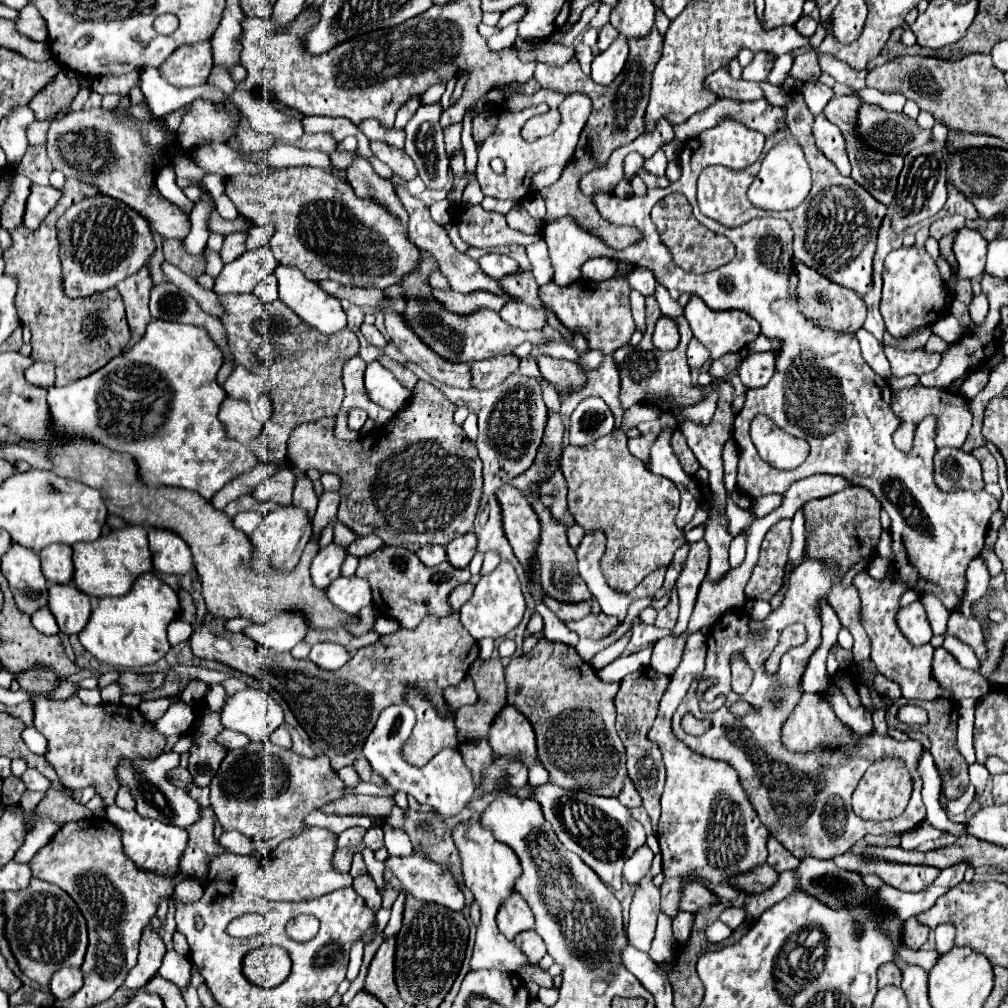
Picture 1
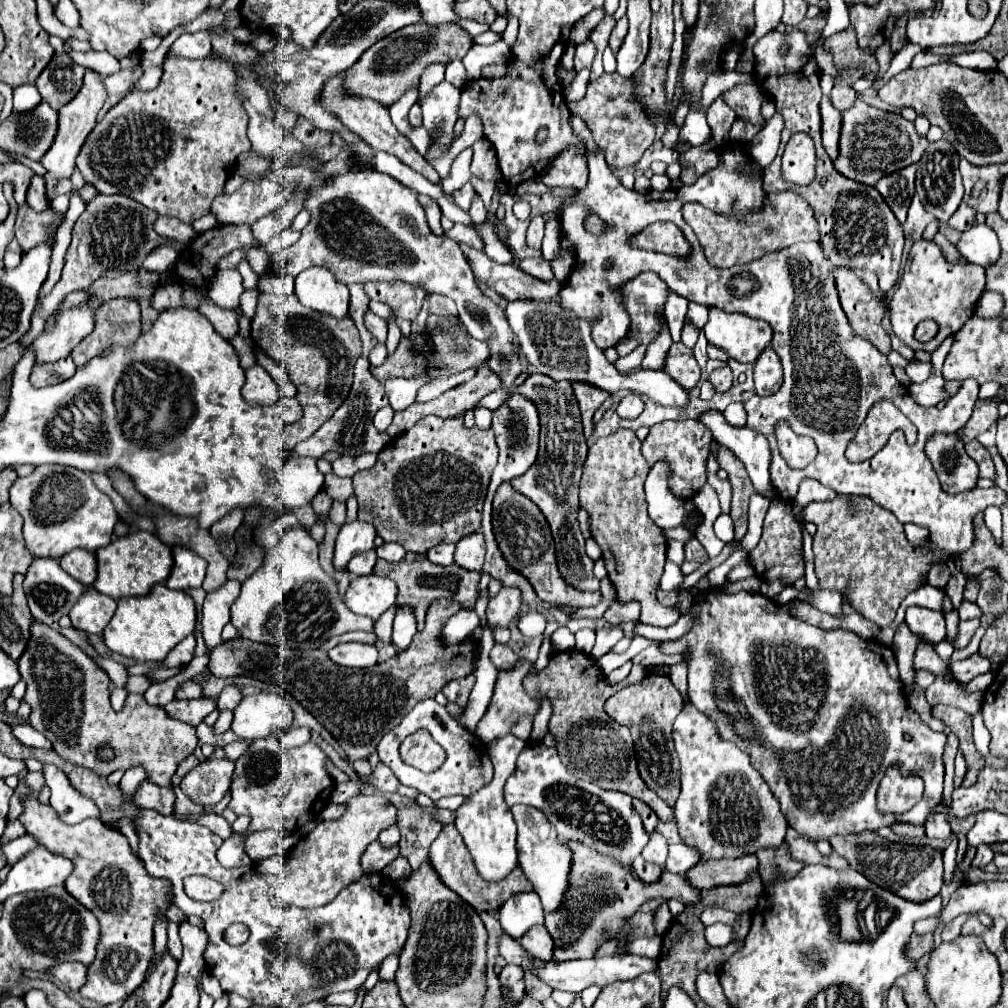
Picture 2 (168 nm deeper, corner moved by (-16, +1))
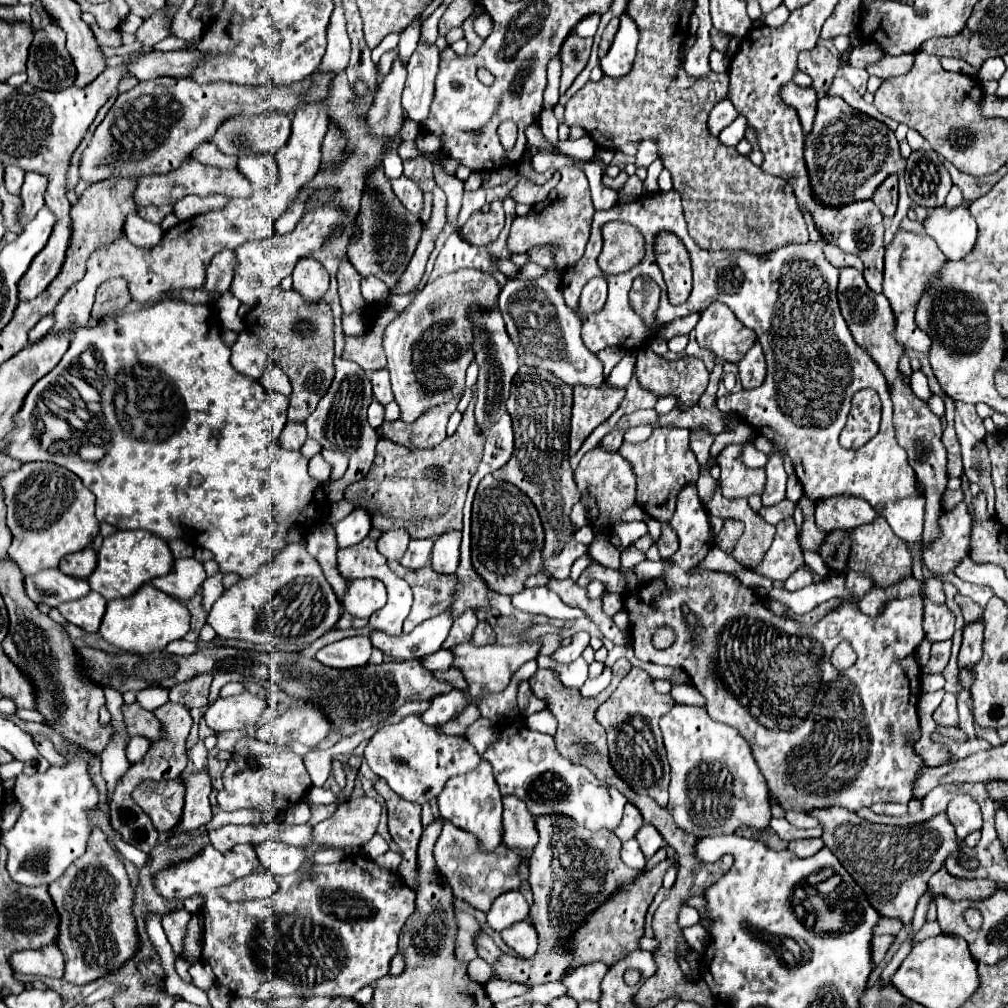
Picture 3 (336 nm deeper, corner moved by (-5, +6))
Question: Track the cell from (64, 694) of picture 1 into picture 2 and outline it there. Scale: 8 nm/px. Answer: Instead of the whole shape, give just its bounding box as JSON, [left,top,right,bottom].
[125,675,150,695]

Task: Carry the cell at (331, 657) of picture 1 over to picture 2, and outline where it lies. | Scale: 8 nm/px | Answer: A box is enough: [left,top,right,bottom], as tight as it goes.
[328,642,378,668]

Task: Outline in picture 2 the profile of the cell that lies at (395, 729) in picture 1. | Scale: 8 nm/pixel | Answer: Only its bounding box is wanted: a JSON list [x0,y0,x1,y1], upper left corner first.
[378,700,492,802]

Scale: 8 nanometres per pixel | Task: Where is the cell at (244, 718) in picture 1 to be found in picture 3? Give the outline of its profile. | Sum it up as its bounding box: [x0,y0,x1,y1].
[205,693,267,731]

